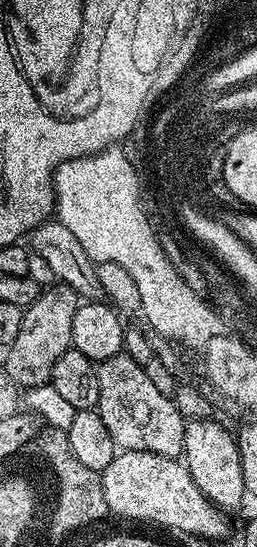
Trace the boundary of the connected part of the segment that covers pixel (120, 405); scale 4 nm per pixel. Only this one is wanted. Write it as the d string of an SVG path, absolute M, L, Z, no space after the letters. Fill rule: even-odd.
M121 352L115 354L108 360L101 362L97 365L98 372L98 390L99 390L99 404L97 406L97 414L102 416L102 422L106 425L106 430L110 433L110 438L114 440L116 447L119 451L148 451L154 452L156 455L166 455L168 457L179 457L184 450L184 440L185 440L185 425L186 420L182 415L179 414L173 399L158 390L157 387L150 381L150 376L148 376L143 367L134 361L134 359L126 352Z

